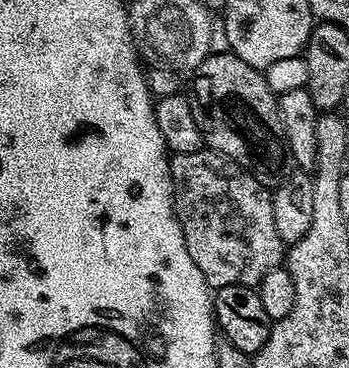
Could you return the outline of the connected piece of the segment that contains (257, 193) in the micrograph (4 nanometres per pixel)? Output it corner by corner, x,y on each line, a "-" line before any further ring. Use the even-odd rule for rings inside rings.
202,150
191,154
174,155
169,161
169,173
173,179
173,209
177,215
179,226
183,230
183,242
187,242
187,254
191,254
191,262
195,262
195,266
199,266
199,270
203,270
203,278
209,283
210,289
216,290
223,286
235,286
236,284
256,286
261,283
264,276
271,274
271,270
282,267
287,256
287,248
286,245
281,243
279,234
275,230
275,214
271,214
273,197
270,189
263,187
259,182
255,182
255,178
246,168
240,168
236,162
225,156
220,156
218,152

